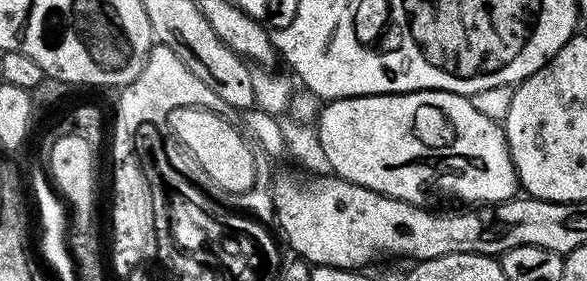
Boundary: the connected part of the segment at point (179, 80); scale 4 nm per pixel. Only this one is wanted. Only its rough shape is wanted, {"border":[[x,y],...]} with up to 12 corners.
{"border":[[155,42],[142,73],[121,88],[128,135],[162,113],[201,107],[239,126],[241,110]]}

